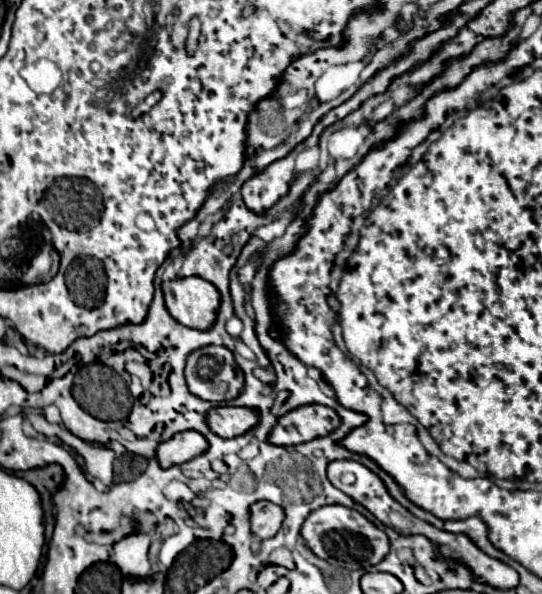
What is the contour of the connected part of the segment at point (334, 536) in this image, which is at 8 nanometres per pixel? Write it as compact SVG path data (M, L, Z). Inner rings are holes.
M322 506L318 510L312 510L308 518L302 524L302 540L304 544L322 560L330 564L344 566L348 570L358 570L358 568L370 568L378 564L390 550L388 536L378 530L370 520L366 520L360 512L346 508L346 506Z

